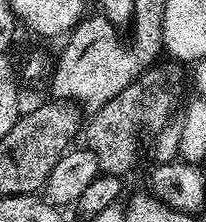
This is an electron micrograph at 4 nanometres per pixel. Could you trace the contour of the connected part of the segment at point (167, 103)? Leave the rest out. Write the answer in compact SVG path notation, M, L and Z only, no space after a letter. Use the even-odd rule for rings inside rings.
M158 62L149 68L136 80L127 86L127 90L115 94L107 106L103 106L98 112L88 117L83 128L83 136L86 136L87 146L95 154L99 162L101 172L107 176L128 177L127 174L133 168L137 160L137 132L144 128L160 130L174 115L177 103L187 88L187 72L180 63Z

